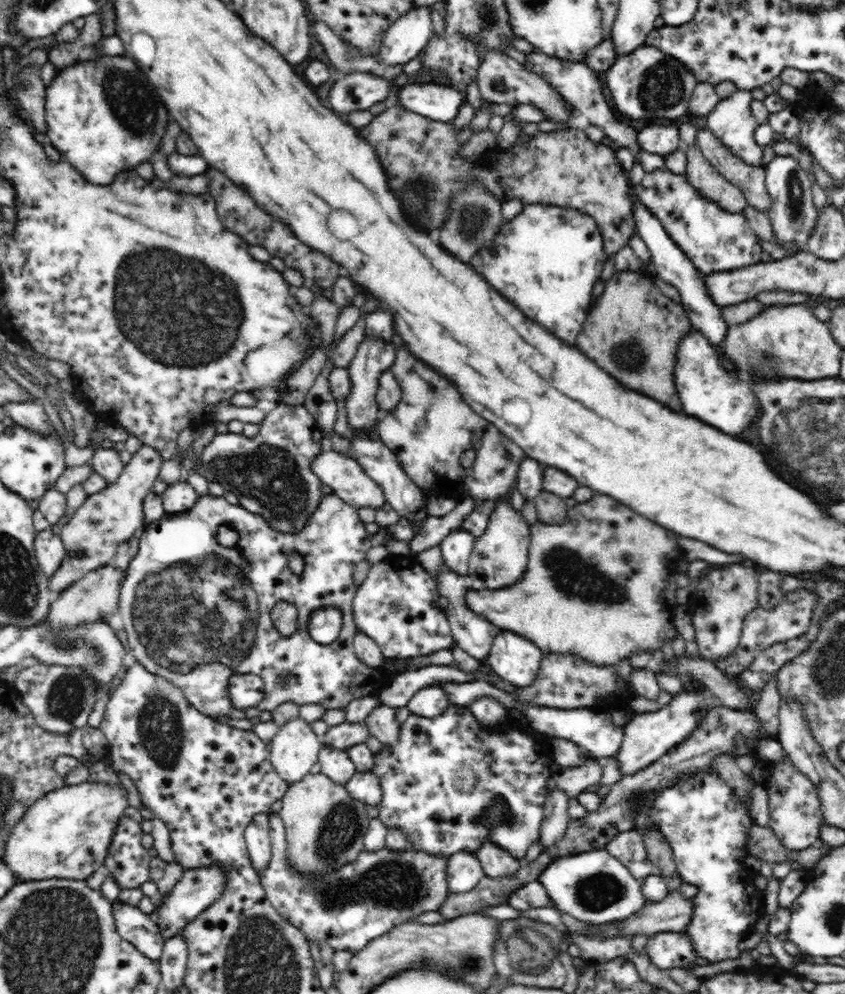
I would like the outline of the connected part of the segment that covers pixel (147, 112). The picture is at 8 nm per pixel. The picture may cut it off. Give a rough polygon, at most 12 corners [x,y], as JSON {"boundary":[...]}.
{"boundary":[[125,56],[60,70],[46,136],[92,184],[156,160],[170,114]]}

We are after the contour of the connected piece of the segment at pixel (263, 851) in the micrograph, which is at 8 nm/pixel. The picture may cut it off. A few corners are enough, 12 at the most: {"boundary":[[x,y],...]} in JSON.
{"boundary":[[254,815],[244,830],[252,866],[271,859],[268,815]]}

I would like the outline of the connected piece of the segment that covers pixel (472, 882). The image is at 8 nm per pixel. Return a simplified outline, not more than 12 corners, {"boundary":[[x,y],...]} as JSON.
{"boundary":[[470,851],[448,857],[450,894],[474,890],[485,873]]}

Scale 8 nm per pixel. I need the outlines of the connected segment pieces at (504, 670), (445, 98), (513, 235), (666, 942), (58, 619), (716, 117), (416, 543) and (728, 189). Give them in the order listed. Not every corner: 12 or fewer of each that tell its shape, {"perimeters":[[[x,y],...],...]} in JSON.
{"perimeters":[[[501,630],[484,668],[517,688],[536,680],[541,648]],[[408,83],[402,107],[439,121],[454,120],[466,93]],[[526,205],[469,265],[575,344],[610,254],[580,211]],[[688,929],[659,932],[645,951],[660,969],[698,963]],[[110,562],[56,594],[56,631],[119,612],[125,572]],[[737,89],[706,116],[730,152],[762,167],[750,91]],[[470,496],[452,511],[428,515],[410,540],[411,554],[440,545],[476,506]],[[697,145],[686,148],[688,183],[728,212],[748,206],[743,192]]]}

